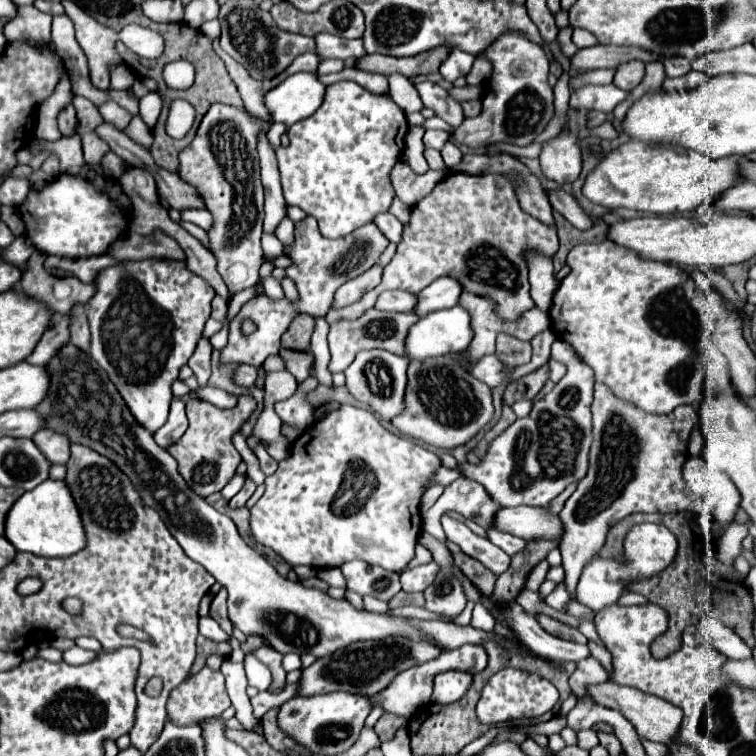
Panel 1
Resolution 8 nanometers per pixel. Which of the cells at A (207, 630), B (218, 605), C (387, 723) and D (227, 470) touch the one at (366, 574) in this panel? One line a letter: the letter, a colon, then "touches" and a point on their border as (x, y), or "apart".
A: apart
B: apart
C: apart
D: apart

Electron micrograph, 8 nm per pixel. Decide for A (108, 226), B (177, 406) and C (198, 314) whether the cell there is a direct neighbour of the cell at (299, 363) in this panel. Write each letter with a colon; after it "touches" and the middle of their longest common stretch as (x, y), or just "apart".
A: apart
B: apart
C: apart

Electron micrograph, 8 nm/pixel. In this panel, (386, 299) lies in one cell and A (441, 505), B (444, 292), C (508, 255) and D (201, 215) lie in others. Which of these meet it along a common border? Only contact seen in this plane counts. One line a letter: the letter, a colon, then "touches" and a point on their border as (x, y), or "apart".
A: apart
B: touches (415, 303)
C: touches (398, 289)
D: apart

